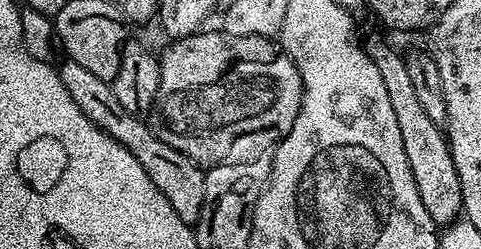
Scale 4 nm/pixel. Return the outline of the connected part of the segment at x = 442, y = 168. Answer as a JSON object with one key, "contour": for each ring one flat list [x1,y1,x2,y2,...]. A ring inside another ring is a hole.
{"contour":[[373,34,366,42,364,39,363,48,369,53,369,59,375,64,375,68,379,68,383,84,387,84,387,96,391,96,391,108,395,108,395,116,399,120,399,132,403,136,403,152,407,152,407,164,411,164,411,172,415,176,415,188,419,188,423,208,427,208,427,216,431,216,431,220,438,228,444,228,462,213,463,200,459,172,455,172,455,160,449,151,446,133,421,107,415,88,411,88,411,76,407,73,405,58,397,55,389,47,388,40]]}

